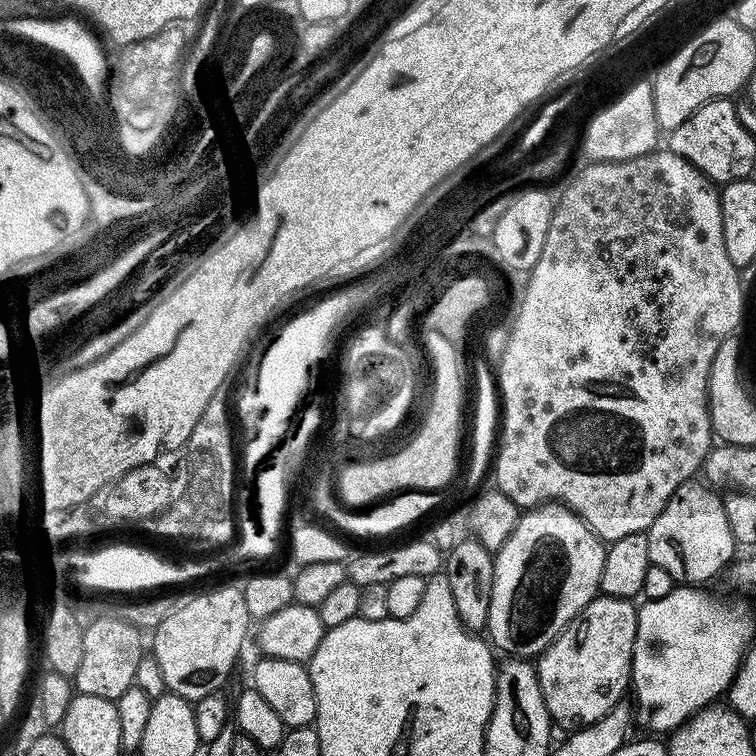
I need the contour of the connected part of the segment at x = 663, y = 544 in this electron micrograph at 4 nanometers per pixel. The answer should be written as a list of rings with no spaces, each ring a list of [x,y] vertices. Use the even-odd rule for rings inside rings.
[[[695,483],[680,484],[666,502],[662,514],[654,518],[647,530],[650,562],[662,566],[680,586],[707,585],[707,580],[714,579],[724,567],[727,569],[733,563],[732,555],[738,551],[734,534],[730,534],[730,522],[726,522],[721,493],[707,483]]]

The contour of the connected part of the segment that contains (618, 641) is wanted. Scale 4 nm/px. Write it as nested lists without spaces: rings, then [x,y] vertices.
[[[597,595],[560,631],[560,637],[540,653],[534,664],[536,677],[546,710],[557,729],[590,726],[606,718],[613,706],[625,699],[632,683],[637,611],[632,600]]]

